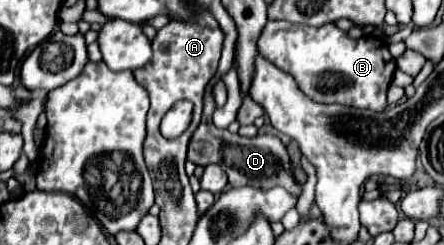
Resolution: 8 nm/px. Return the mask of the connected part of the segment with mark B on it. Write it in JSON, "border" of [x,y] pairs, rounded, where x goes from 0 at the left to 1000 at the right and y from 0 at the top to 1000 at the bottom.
{"border":[[[604,86],[581,159],[581,208],[635,290],[649,290],[671,355],[712,420],[775,420],[838,453],[865,453],[869,371],[892,290],[892,249],[851,151],[793,159],[757,94],[730,110]]]}

